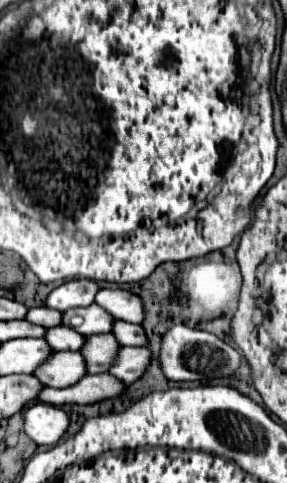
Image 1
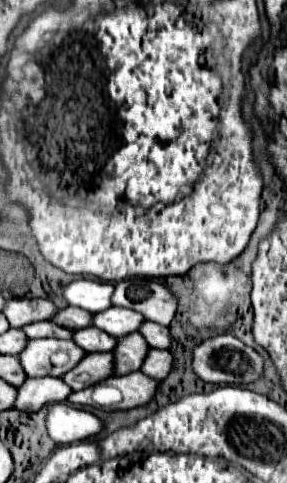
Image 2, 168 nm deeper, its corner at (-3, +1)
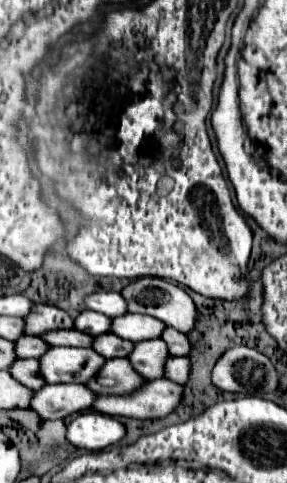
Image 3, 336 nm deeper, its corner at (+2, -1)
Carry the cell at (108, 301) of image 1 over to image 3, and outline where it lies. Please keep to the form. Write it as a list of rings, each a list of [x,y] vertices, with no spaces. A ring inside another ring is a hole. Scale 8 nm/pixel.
[[[139,278],[135,282],[131,282],[129,286],[123,288],[121,292],[129,304],[129,312],[137,312],[137,314],[149,314],[153,318],[163,320],[167,326],[173,326],[179,332],[191,332],[197,324],[197,308],[191,300],[191,296],[177,284],[171,284],[167,280],[161,278]]]

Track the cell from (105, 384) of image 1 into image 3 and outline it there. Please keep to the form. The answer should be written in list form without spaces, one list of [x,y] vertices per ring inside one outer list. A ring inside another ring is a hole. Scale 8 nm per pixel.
[[[149,380],[129,396],[99,396],[93,408],[109,416],[157,420],[169,416],[183,398],[183,386],[171,380]]]

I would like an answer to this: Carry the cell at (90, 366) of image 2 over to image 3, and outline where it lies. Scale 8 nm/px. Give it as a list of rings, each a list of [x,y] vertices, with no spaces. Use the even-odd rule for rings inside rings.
[[[117,358],[107,360],[105,366],[99,370],[97,378],[93,378],[87,386],[97,394],[125,396],[139,390],[141,384],[145,384],[145,378],[135,372],[129,358]]]

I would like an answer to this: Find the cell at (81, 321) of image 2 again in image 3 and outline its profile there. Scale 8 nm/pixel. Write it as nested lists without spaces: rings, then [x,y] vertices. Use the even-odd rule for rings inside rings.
[[[85,310],[75,318],[75,328],[81,332],[89,332],[91,336],[101,336],[111,330],[111,318],[93,310]]]

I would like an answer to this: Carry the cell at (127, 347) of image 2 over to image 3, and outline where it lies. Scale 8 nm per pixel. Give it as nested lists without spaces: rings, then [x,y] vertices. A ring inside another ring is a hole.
[[[157,338],[157,340],[137,342],[133,352],[129,354],[129,360],[143,378],[157,380],[165,378],[165,362],[169,356],[171,354],[167,350],[167,344],[161,338]]]

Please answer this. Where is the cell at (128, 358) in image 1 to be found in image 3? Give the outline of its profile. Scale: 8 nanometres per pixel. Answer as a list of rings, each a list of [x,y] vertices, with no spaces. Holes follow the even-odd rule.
[[[169,358],[165,364],[165,376],[177,384],[185,384],[189,380],[191,360],[185,358]]]

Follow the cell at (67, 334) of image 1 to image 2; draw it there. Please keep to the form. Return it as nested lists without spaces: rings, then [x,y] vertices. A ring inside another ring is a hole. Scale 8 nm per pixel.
[[[90,326],[90,328],[82,328],[82,330],[74,330],[72,342],[76,346],[80,346],[84,352],[108,352],[108,350],[114,350],[116,338]]]

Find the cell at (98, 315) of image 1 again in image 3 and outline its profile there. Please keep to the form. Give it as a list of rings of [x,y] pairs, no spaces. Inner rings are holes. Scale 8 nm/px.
[[[125,314],[121,318],[113,318],[113,326],[111,326],[113,334],[125,340],[133,340],[135,344],[143,340],[161,338],[163,330],[165,324],[161,320],[145,314]]]

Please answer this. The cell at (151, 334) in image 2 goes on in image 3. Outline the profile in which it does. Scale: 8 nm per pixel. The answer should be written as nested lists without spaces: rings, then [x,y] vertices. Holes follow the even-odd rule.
[[[165,328],[161,338],[167,342],[171,356],[189,356],[191,342],[189,342],[187,334],[183,334],[183,332],[175,330],[175,328]]]

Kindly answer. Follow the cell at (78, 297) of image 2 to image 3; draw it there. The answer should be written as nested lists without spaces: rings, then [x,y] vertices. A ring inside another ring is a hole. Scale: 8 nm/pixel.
[[[97,292],[97,294],[89,294],[85,300],[87,308],[101,312],[109,318],[117,318],[127,314],[127,302],[119,292]]]

